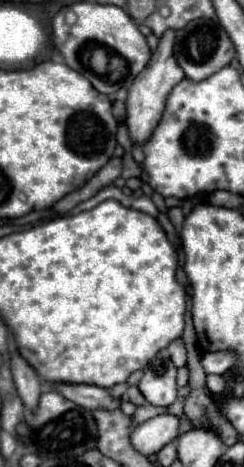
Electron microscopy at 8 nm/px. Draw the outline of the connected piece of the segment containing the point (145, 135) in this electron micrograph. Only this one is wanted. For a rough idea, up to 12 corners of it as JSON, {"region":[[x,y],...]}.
{"region":[[174,32],[128,88],[126,128],[144,146],[184,78]]}

